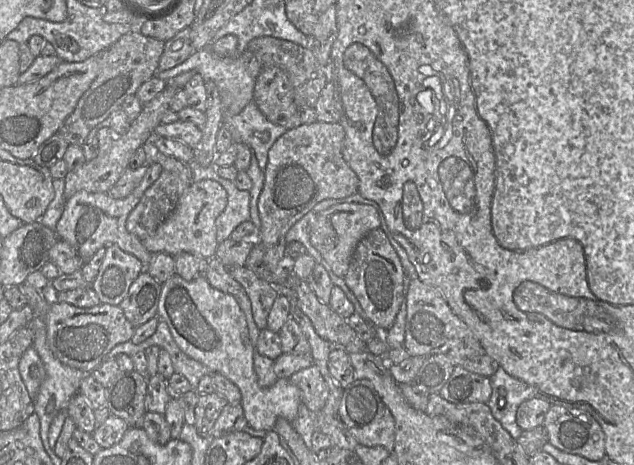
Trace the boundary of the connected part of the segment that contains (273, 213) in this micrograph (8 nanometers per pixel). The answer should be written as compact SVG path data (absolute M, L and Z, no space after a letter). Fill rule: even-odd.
M317 121L287 130L269 149L265 181L258 200L261 220L258 241L264 247L264 264L269 270L288 266L286 234L317 203L358 193L358 177L342 155L344 137L345 131L339 122Z

